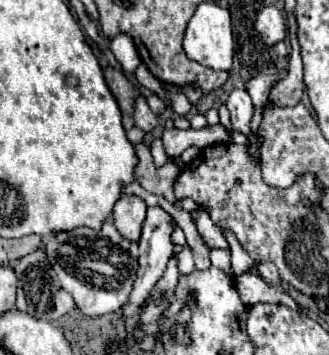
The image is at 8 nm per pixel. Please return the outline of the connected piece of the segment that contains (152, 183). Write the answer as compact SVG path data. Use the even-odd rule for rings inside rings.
M136 143L136 155L140 159L140 163L136 167L136 181L146 191L164 197L170 203L176 203L176 197L172 193L172 185L174 185L174 179L178 177L180 169L172 161L168 161L162 167L154 167L150 147L146 143Z

